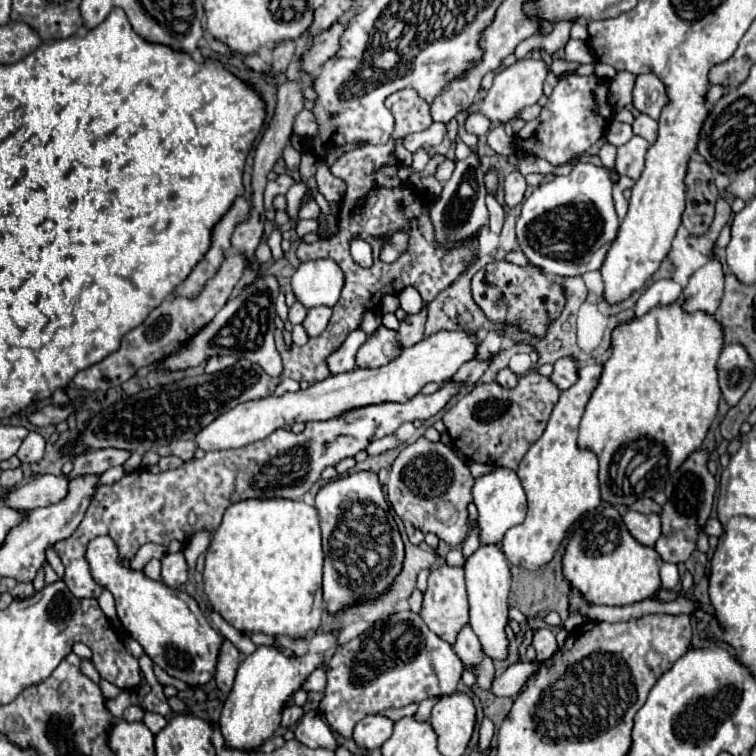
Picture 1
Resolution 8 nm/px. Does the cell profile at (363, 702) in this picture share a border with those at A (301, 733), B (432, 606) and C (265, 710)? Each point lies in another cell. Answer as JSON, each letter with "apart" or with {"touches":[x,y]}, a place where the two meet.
{"A":{"touches":[328,724]},"B":{"touches":[433,631]},"C":{"touches":[330,658]}}

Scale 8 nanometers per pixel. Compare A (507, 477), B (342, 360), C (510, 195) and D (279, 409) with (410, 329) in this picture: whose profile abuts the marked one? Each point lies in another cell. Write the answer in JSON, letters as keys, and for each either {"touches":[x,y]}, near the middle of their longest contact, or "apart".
{"A":"apart","B":"apart","C":"apart","D":{"touches":[415,343]}}

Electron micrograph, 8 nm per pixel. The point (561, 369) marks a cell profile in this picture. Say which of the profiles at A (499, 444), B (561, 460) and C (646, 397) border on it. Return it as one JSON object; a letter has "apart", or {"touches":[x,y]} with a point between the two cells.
{"A":{"touches":[554,383]},"B":{"touches":[577,379]},"C":"apart"}

